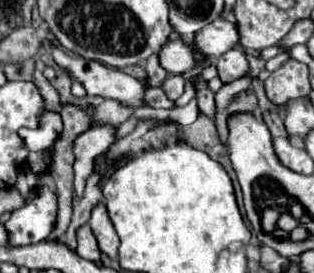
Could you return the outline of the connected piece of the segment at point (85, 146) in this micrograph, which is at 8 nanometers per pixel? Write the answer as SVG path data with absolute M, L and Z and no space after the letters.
M101 126L101 128L91 128L75 138L73 152L75 152L75 190L77 190L77 196L83 196L85 180L91 176L93 162L113 142L113 134L115 134L115 128Z

